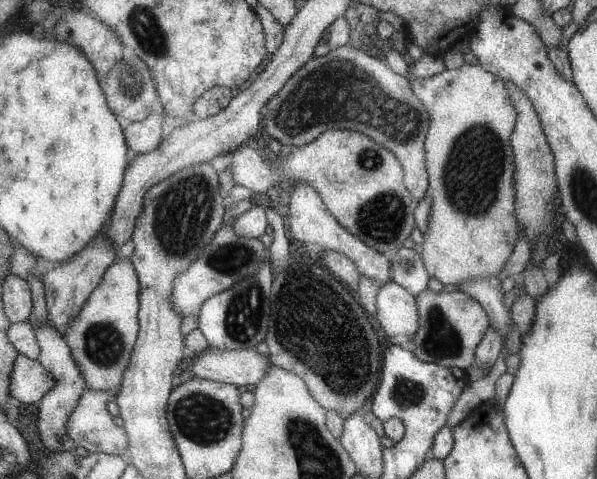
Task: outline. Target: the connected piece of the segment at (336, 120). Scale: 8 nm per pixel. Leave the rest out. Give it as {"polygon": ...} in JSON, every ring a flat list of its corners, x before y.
{"polygon":[[347,44,329,49,324,56,312,55,264,106,267,111,261,118,261,131,265,130,264,133,270,139,277,140,285,150,303,146,329,129,347,129,361,133,395,155,402,166,403,184,411,198,417,200,417,203,423,198,428,185,424,148,429,126,427,109,413,94,408,80,392,71,373,52,368,53,365,44]]}

